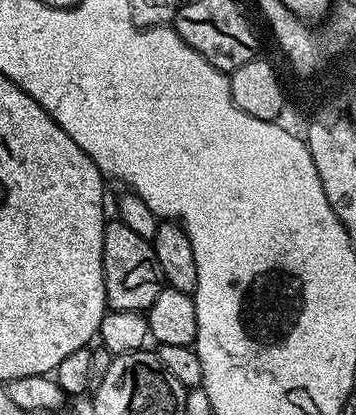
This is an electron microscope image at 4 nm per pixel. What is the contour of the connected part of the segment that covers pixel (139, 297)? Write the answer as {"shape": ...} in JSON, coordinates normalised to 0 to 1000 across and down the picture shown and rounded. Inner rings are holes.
{"shape":[[[301,530],[292,547],[287,641],[298,733],[309,745],[407,749],[421,742],[438,711],[449,711],[461,692],[449,634],[438,634],[430,588],[413,573],[382,566],[371,547],[348,547],[348,537],[337,530]]]}

